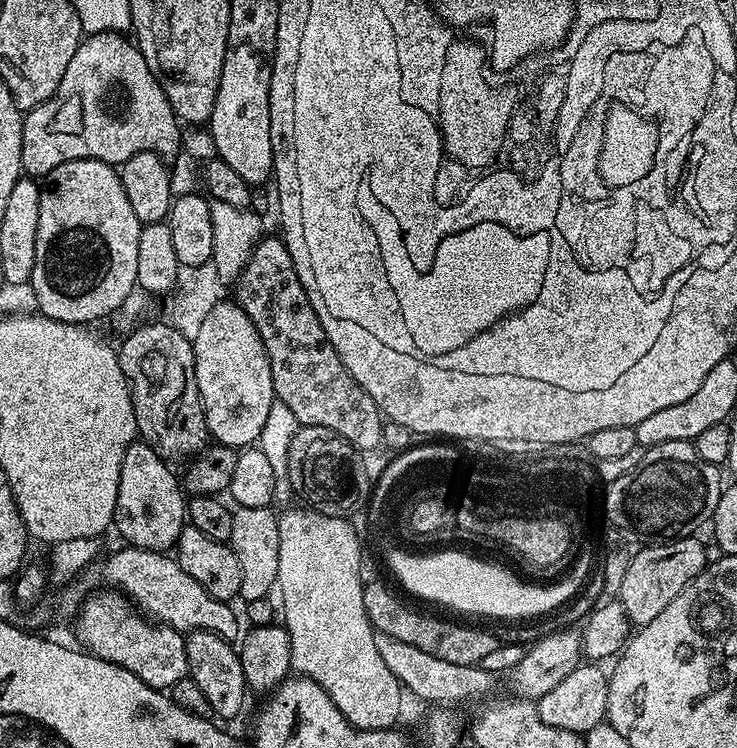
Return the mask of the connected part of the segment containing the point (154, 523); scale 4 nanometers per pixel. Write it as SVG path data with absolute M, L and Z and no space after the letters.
M143 442L130 445L126 458L122 458L114 528L128 539L125 541L131 547L164 552L175 545L180 531L186 527L186 493L177 473L175 476L168 468L169 461Z

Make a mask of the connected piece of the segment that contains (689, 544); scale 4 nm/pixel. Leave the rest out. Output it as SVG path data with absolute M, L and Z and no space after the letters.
M693 536L641 547L634 556L634 562L626 566L626 574L618 593L629 625L643 626L654 622L654 618L658 618L658 614L662 614L662 610L666 610L666 606L670 606L670 602L674 602L684 587L706 567L706 552L707 547Z

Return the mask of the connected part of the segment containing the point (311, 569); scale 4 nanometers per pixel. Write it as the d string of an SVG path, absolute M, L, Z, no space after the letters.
M300 506L304 508L292 508L289 512L279 513L278 526L278 574L276 584L278 592L280 590L280 600L284 603L284 617L282 623L290 634L290 650L292 651L292 667L299 675L308 676L314 682L318 682L318 686L322 686L322 690L326 690L326 694L330 694L330 698L334 702L334 706L338 706L338 710L342 710L342 714L356 728L392 728L395 720L400 716L400 695L402 689L398 678L394 678L394 674L386 668L386 662L382 662L382 654L378 654L378 646L374 646L374 638L376 632L364 609L364 586L365 577L360 577L360 540L356 537L356 532L344 520L339 520L339 515L329 514L324 510L317 510L312 506Z

